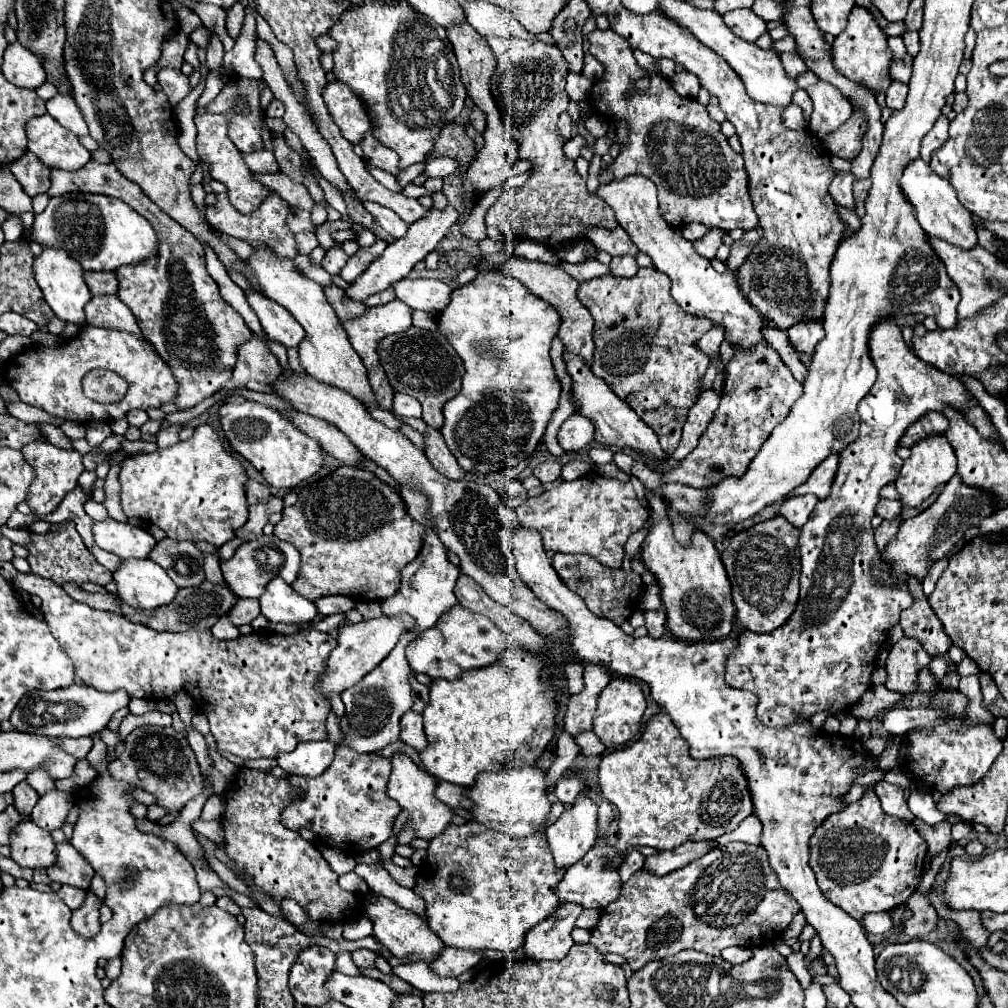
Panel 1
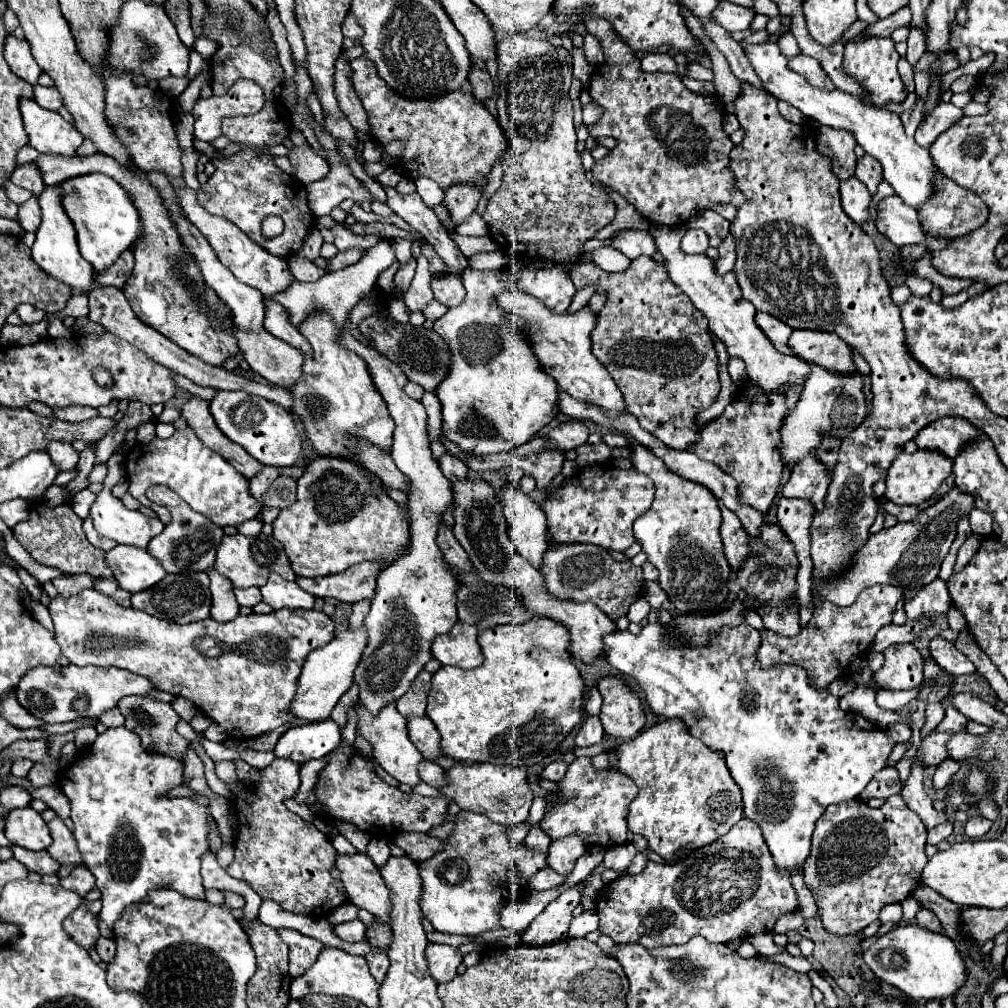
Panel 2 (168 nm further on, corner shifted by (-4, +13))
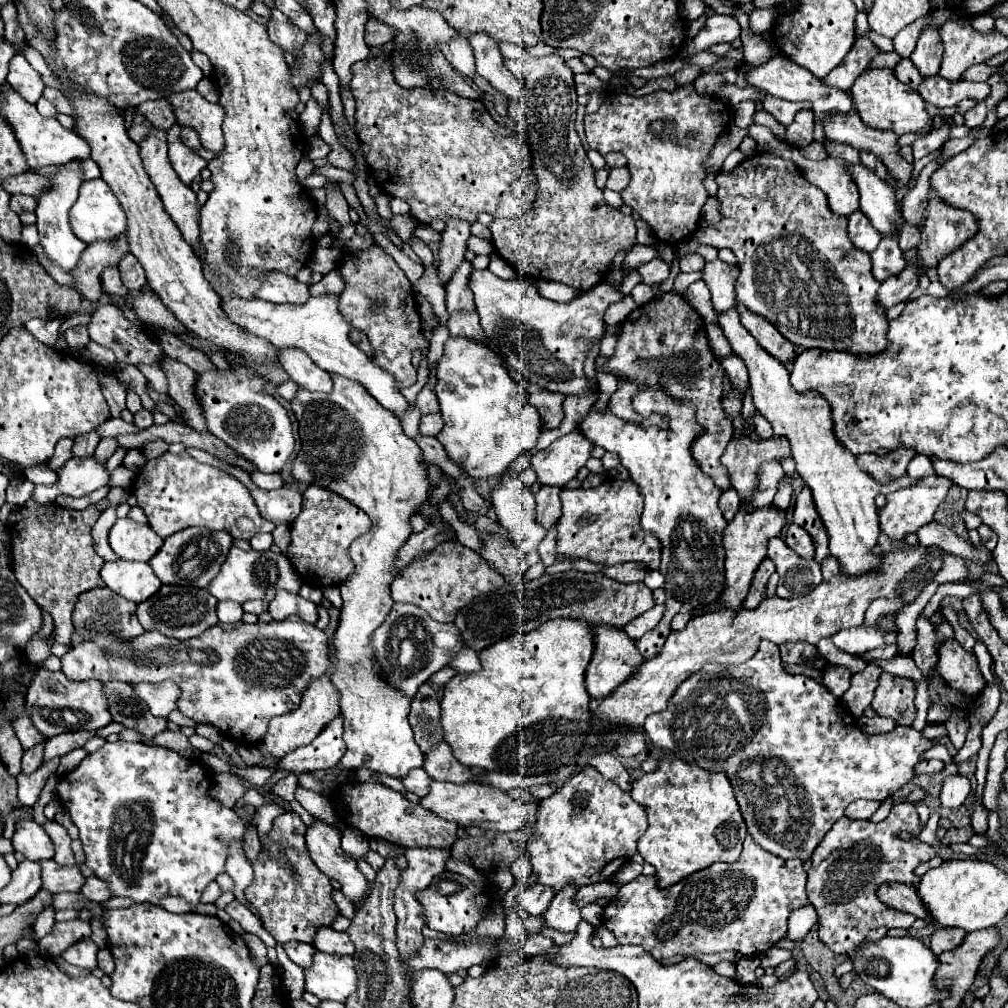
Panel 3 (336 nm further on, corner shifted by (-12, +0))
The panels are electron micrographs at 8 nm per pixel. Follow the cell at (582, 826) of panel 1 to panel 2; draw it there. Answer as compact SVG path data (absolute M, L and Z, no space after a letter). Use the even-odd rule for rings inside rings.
M578 833L552 841L552 845L548 849L548 865L558 873L568 875L574 869L576 859L580 855L584 855L586 849L588 849L588 845Z

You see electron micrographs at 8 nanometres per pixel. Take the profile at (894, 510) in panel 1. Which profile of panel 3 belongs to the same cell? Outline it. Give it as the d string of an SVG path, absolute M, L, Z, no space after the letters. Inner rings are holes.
M930 522L926 526L922 526L918 532L918 540L920 546L938 546L954 556L962 556L964 560L972 560L980 566L988 566L992 562L992 552L986 550L984 546L974 546L968 540L960 538L958 534L954 534L948 526L938 524L938 522Z

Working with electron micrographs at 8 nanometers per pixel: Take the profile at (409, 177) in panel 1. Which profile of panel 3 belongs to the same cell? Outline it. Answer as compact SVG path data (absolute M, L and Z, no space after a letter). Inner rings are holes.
M378 194L376 196L376 206L378 206L378 214L382 220L390 220L392 212L390 212L390 196L386 194Z

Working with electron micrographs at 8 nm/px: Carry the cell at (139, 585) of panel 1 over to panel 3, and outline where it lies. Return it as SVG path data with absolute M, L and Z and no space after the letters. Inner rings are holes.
M128 560L104 562L100 576L112 592L136 604L156 594L158 588L162 586L148 562L128 562Z

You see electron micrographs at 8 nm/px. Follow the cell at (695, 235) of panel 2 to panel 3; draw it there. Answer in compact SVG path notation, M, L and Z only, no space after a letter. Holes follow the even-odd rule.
M686 254L680 258L678 266L680 266L680 272L698 272L702 268L702 262L704 258L698 256L698 254Z

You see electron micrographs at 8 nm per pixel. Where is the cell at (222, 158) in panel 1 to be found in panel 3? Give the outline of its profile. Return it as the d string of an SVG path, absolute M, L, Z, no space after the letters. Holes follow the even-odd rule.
M184 90L180 94L170 94L168 102L174 110L176 124L194 128L198 132L202 148L216 152L216 154L224 148L222 106L204 100L196 90Z

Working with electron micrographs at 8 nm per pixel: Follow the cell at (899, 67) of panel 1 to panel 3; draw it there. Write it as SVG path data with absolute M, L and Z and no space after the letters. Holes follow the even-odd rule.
M978 64L978 66L972 66L968 68L962 76L964 80L974 80L974 82L986 82L990 76L994 74L1000 74L1004 68L1002 66L986 66L986 64Z

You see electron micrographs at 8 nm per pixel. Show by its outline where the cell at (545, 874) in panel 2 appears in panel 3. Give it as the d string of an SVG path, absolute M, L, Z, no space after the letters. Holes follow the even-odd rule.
M528 886L520 896L518 896L518 902L520 906L528 912L528 914L544 914L546 908L550 906L554 898L554 892L548 888L548 886Z

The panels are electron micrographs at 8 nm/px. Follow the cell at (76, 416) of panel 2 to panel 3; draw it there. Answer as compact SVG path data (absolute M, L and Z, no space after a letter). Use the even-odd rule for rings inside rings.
M108 418L98 426L100 436L120 436L120 434L138 434L140 428L136 424L126 424L122 418Z

